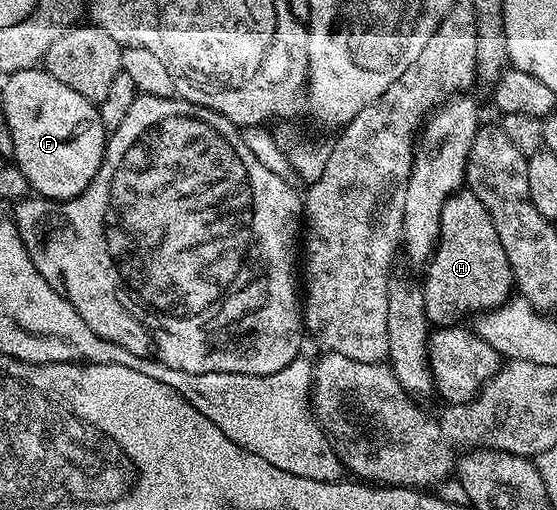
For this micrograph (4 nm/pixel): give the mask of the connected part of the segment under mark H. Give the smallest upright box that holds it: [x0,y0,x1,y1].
[424,191,514,327]

